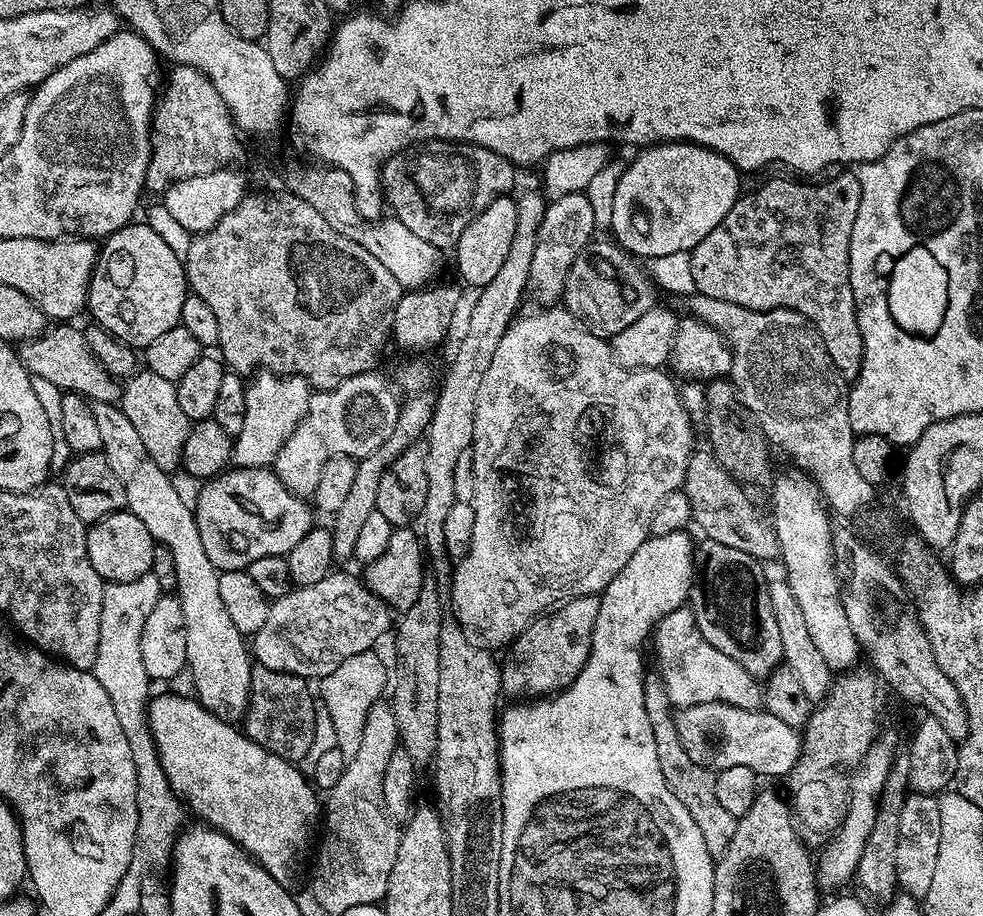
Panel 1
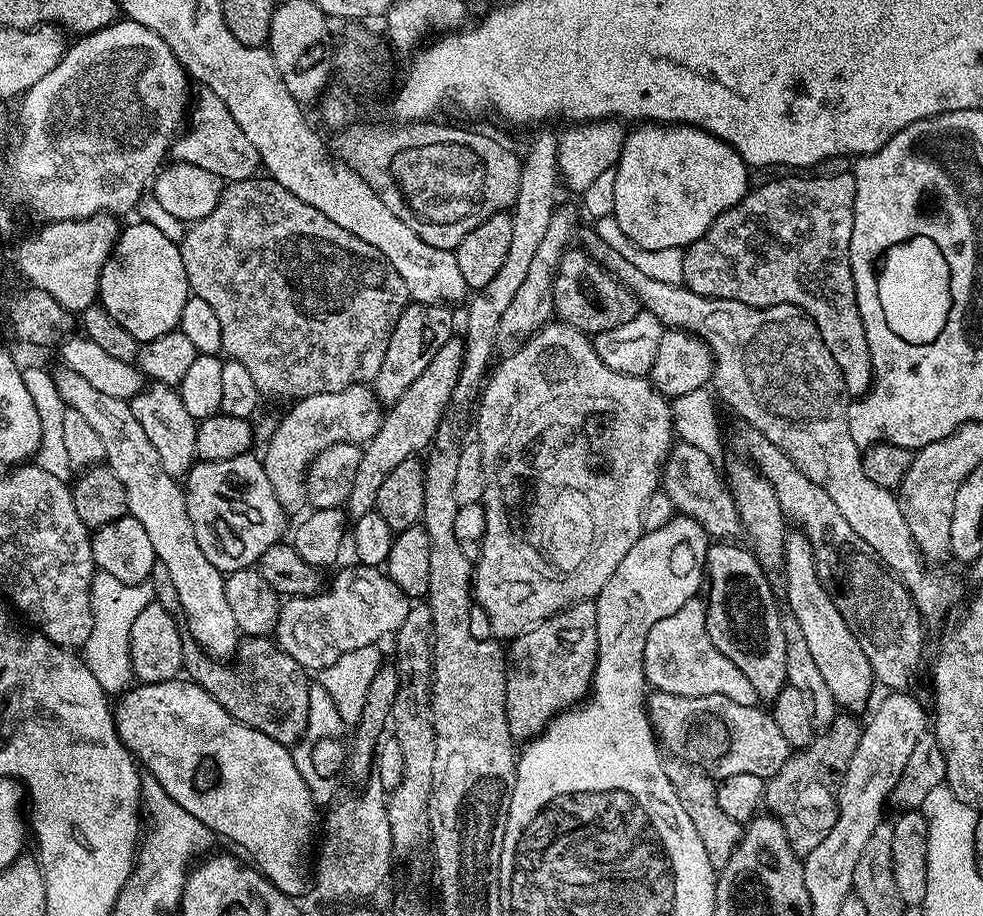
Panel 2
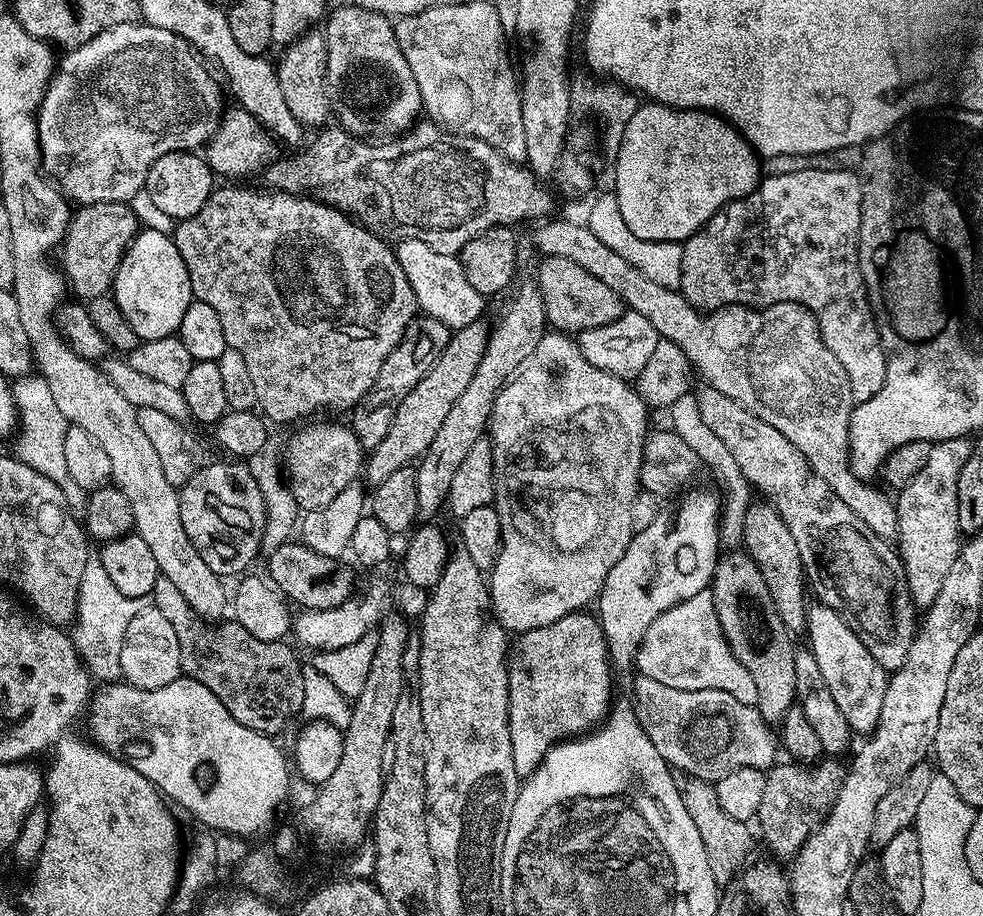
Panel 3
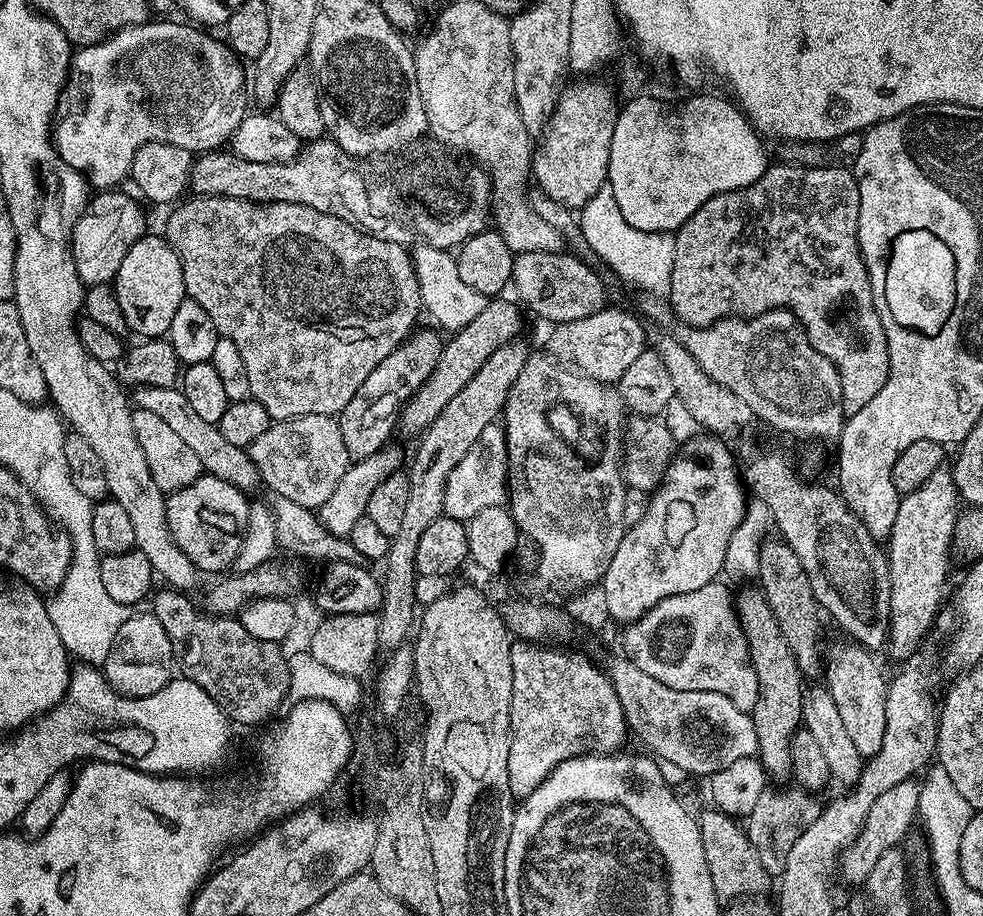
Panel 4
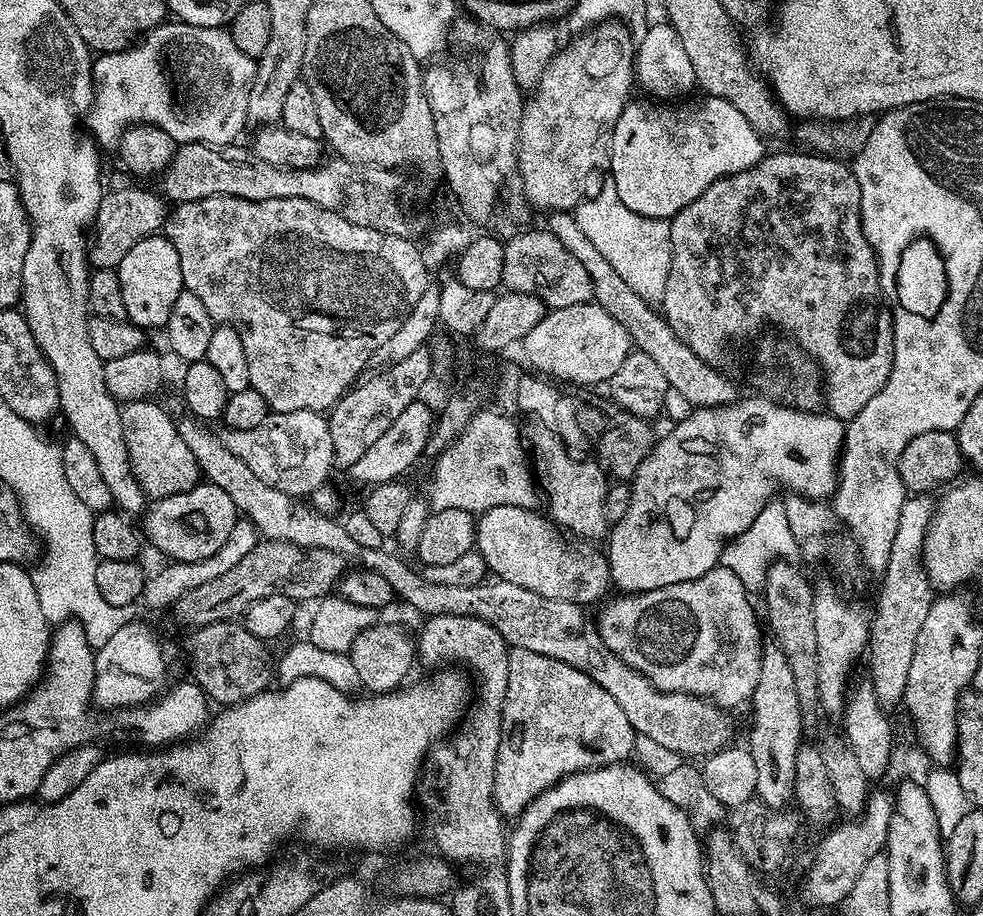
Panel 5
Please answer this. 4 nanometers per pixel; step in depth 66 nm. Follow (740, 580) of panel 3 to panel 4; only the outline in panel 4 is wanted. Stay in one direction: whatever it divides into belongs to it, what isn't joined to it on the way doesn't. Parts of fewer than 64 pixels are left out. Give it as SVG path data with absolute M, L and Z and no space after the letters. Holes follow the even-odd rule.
M759 587L737 591L734 603L740 620L740 633L748 647L748 661L754 666L758 678L758 702L754 702L750 713L757 735L758 759L769 778L784 782L792 774L790 738L802 724L806 680L800 674L794 654L790 654L790 646L786 646L786 638L782 638L782 630L778 630L778 622L774 622L770 602L766 602Z

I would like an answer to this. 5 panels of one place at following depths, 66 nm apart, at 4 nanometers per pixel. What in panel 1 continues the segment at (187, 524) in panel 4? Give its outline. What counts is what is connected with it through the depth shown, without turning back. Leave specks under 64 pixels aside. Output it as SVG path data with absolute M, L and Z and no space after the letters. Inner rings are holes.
M232 466L203 481L199 487L200 493L196 496L196 504L194 500L198 534L202 538L202 550L206 550L206 558L210 558L212 565L220 572L239 572L247 569L250 562L263 556L287 557L288 552L294 550L294 546L298 546L298 542L302 542L302 538L306 538L306 534L314 526L313 509L309 501L292 493L279 480L276 473L268 468Z

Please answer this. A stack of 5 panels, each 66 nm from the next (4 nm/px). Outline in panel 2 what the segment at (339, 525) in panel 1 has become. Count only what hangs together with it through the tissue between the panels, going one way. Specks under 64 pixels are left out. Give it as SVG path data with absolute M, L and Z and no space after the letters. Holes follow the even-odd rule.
M463 339L448 340L446 346L442 346L442 350L434 354L430 366L426 366L426 370L422 370L422 374L414 378L410 390L406 390L406 394L402 394L402 398L398 398L398 402L383 413L383 420L376 436L363 445L360 453L358 470L354 474L354 486L350 490L346 505L349 517L355 518L373 511L378 490L382 490L382 482L386 482L386 474L390 474L394 466L406 462L406 458L423 453L431 445L438 426L446 418L447 412L444 411L452 404L452 395L458 386L463 357Z

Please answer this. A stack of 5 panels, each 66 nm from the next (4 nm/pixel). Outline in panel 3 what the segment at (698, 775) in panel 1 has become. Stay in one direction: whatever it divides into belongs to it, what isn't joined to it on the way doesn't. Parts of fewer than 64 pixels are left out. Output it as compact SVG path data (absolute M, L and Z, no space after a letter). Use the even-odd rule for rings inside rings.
M693 778L685 779L680 797L690 813L691 820L694 821L694 826L698 826L702 846L706 846L706 862L710 862L710 874L714 874L717 885L728 885L733 876L737 876L741 868L749 863L748 855L752 852L752 832L748 829L749 825L738 818L730 818L730 814L722 810L715 783Z

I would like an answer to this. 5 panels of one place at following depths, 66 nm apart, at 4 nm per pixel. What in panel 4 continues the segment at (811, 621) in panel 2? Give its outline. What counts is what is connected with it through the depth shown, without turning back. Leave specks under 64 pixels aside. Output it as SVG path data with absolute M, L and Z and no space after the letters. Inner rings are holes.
M855 642L847 643L836 644L829 652L827 649L822 680L834 698L834 706L838 706L838 715L849 737L854 741L854 746L858 746L858 754L867 758L882 750L882 737L886 734L888 680L869 649L861 648Z

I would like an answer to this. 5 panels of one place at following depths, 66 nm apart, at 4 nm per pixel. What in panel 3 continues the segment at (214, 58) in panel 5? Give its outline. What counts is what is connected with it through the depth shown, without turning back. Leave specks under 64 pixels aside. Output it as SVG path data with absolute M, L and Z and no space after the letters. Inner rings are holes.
M133 22L106 28L102 34L90 38L82 46L71 49L65 60L57 63L52 80L44 91L44 97L40 108L36 112L36 129L40 139L40 162L43 171L58 185L61 192L69 201L77 205L97 204L98 202L118 202L119 204L131 201L131 196L141 195L148 179L148 170L152 163L162 154L171 152L187 152L189 150L200 150L208 143L208 139L216 132L218 116L212 113L212 103L215 102L216 84L212 80L200 80L196 84L196 93L192 96L192 56L194 49L180 36L174 35L170 30L162 30L153 24Z

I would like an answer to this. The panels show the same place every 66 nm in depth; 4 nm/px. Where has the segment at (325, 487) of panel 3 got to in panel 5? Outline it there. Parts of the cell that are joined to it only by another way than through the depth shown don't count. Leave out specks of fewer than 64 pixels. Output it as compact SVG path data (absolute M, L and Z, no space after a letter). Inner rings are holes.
M314 410L269 411L266 422L254 426L254 430L228 430L222 439L231 454L254 470L255 477L295 498L311 497L312 493L325 487L336 464L328 416Z

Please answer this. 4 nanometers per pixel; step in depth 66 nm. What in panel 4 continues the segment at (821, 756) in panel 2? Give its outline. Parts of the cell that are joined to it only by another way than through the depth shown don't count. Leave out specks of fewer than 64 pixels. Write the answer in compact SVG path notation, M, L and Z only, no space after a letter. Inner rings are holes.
M769 786L765 788L763 794L758 797L758 802L754 802L754 810L746 818L746 831L750 838L750 846L758 854L764 869L770 874L779 874L783 872L786 866L786 858L790 855L790 850L794 847L794 842L818 818L822 807L821 801L813 793L805 788L791 786Z

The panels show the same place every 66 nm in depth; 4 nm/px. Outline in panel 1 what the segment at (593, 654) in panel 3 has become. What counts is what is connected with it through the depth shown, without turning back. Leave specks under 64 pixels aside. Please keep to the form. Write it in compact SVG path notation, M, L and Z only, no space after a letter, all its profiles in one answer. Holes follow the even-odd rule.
M599 595L579 596L538 616L521 636L507 645L500 664L501 689L512 698L547 698L568 688L578 678L582 666L586 666L599 605Z

